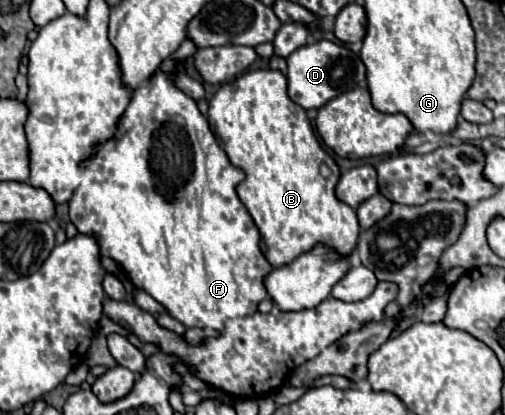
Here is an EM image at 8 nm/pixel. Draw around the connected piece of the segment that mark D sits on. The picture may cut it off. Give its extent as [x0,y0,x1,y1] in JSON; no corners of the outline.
[287,39,367,109]

